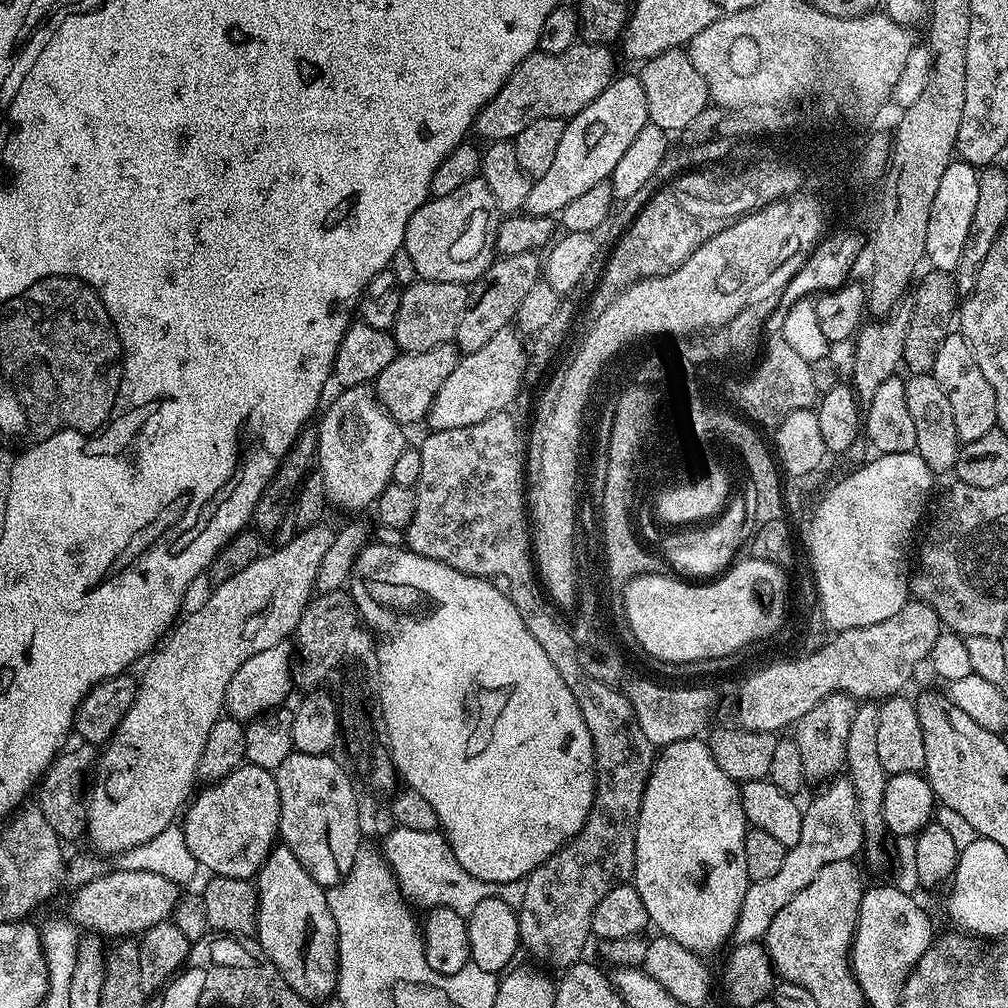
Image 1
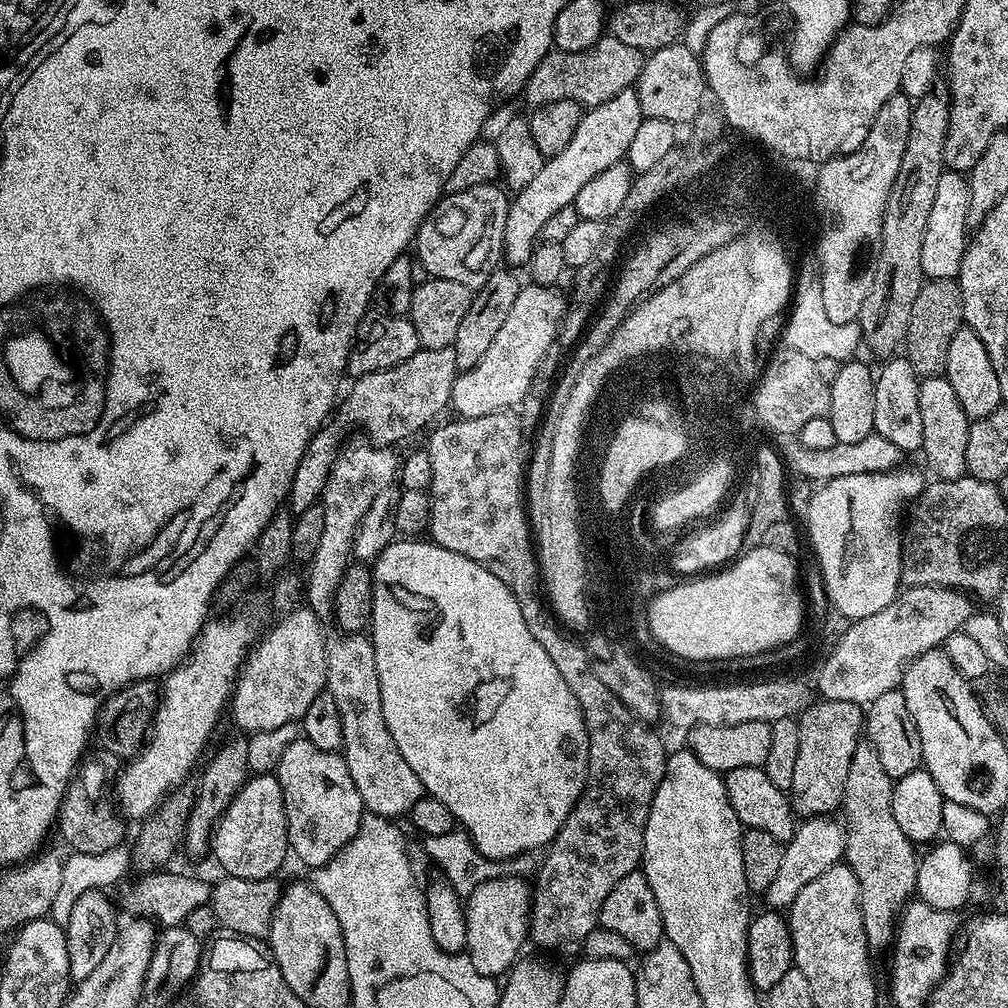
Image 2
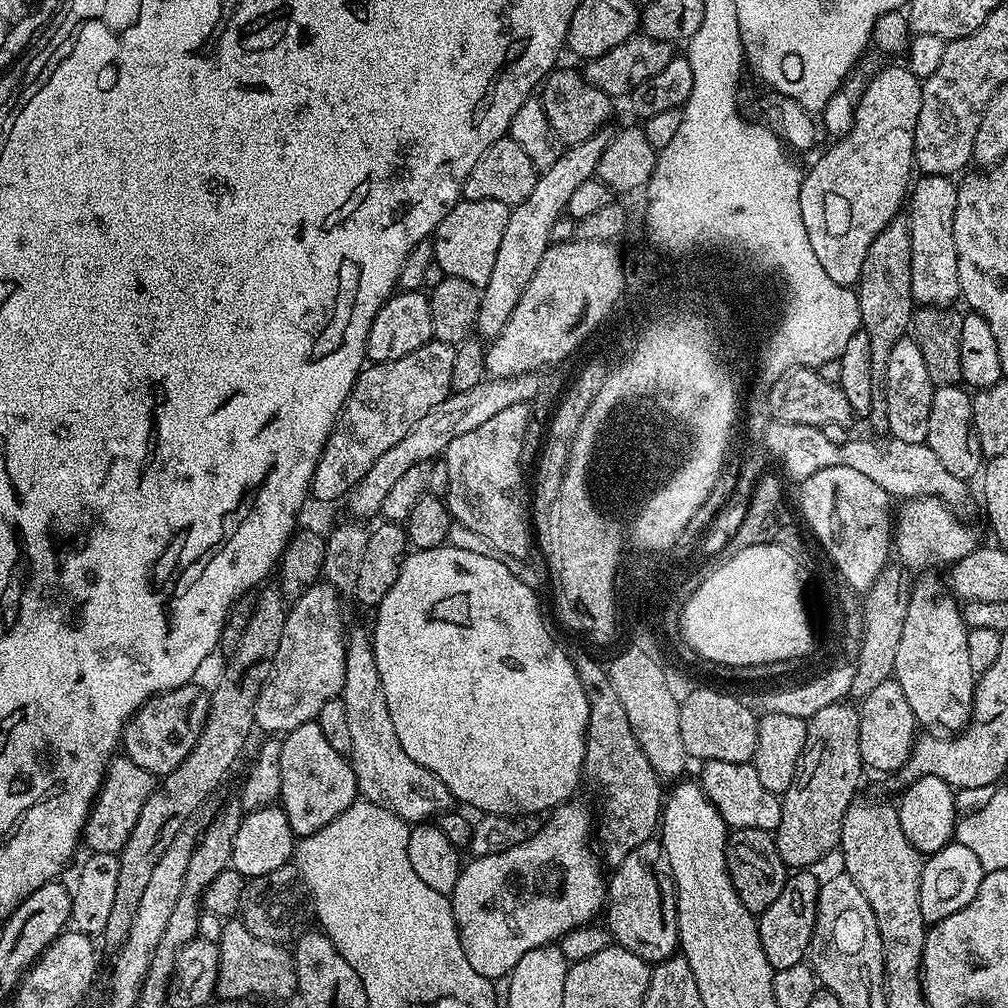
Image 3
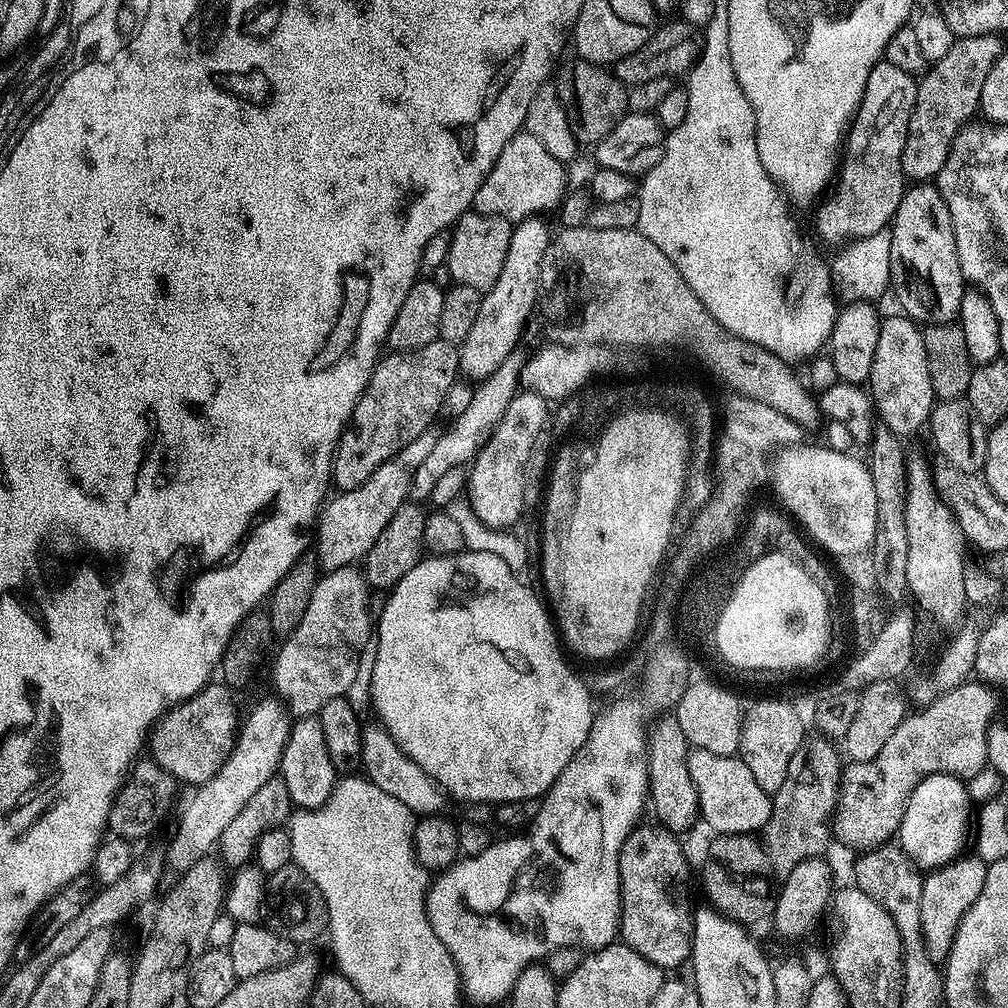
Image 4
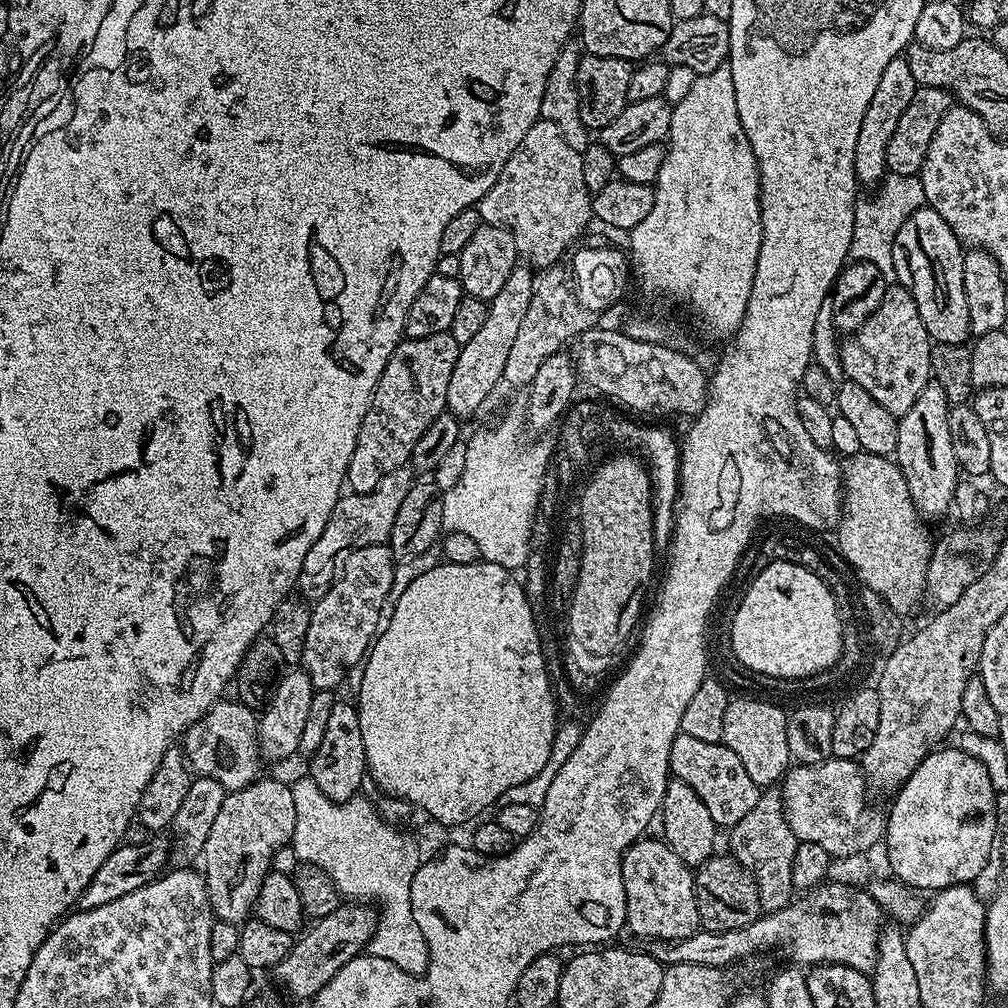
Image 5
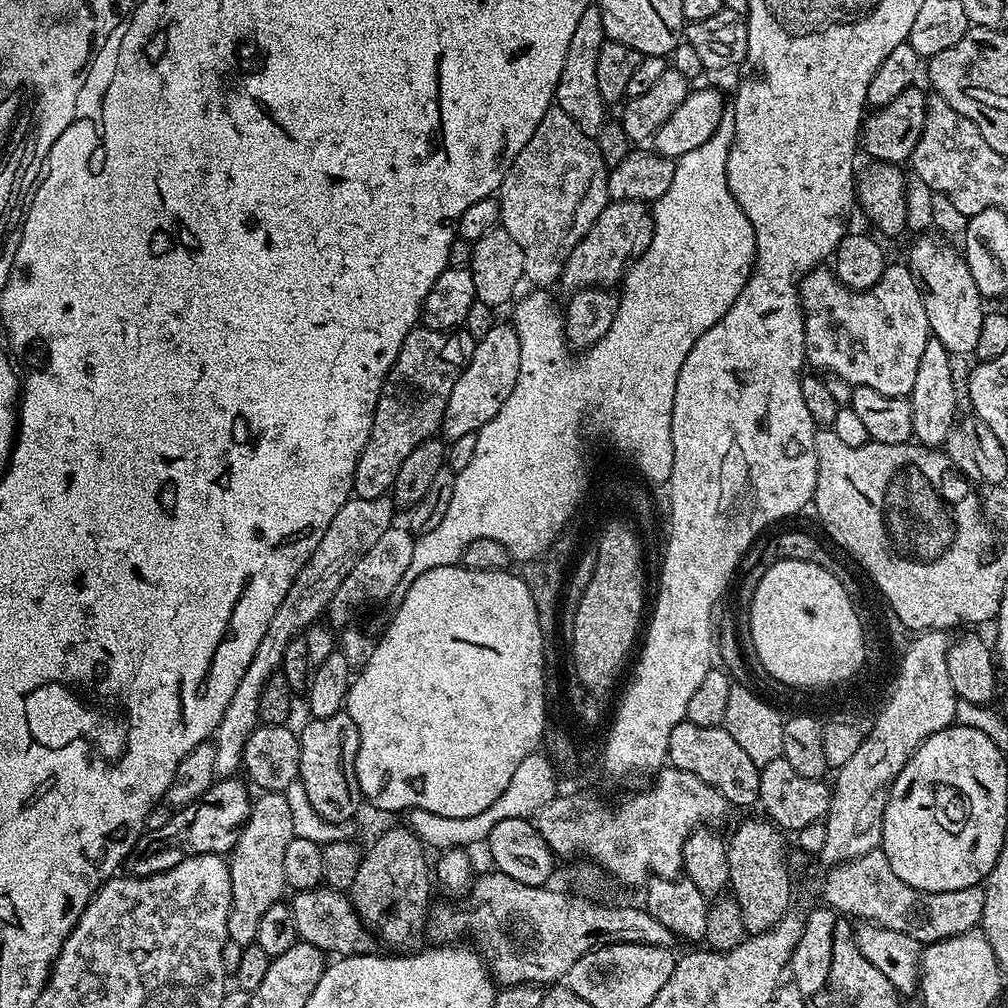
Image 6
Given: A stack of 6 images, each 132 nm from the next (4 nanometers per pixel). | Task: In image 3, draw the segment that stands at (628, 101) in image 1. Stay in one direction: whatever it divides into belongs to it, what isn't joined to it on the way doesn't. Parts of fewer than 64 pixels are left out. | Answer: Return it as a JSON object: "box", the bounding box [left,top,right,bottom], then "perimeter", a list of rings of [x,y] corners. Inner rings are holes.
{"box":[475,130,610,337],"perimeter":[[[604,130],[595,132],[590,138],[586,138],[586,142],[571,145],[567,150],[561,151],[554,166],[543,169],[537,175],[534,190],[530,190],[530,198],[512,208],[510,222],[506,222],[506,231],[502,233],[502,242],[498,246],[498,258],[494,261],[490,282],[486,282],[480,293],[475,331],[481,332],[481,337],[497,336],[502,326],[506,326],[510,314],[514,314],[514,306],[518,306],[522,290],[530,286],[530,278],[534,278],[534,270],[538,270],[542,254],[546,254],[548,245],[552,243],[550,230],[557,218],[565,215],[570,194],[574,194],[574,190],[582,186],[582,182],[595,177],[598,158],[602,158],[602,150],[606,150],[610,139],[609,133],[606,133]]]}

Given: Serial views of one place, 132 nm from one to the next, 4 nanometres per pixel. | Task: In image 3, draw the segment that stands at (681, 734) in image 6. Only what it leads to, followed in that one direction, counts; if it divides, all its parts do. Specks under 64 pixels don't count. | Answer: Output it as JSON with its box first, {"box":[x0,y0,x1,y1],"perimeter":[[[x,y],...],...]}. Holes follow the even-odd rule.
{"box":[699,760,782,833],"perimeter":[[[705,760],[699,768],[699,786],[706,794],[706,798],[710,798],[718,814],[722,814],[729,829],[753,828],[775,833],[778,822],[782,818],[781,797],[775,792],[766,790],[766,786],[762,786],[762,781],[758,779],[758,770],[752,763],[739,764],[738,762]]]}

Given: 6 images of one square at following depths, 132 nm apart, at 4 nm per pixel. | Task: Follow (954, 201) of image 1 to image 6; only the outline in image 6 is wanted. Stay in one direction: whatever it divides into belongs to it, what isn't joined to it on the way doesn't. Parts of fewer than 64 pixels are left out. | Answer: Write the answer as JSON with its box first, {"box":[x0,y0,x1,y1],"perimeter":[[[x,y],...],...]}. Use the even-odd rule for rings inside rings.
{"box":[906,230,986,356],"perimeter":[[[928,230],[917,235],[913,242],[912,249],[908,252],[906,263],[916,279],[920,281],[920,292],[922,302],[926,306],[926,318],[928,319],[928,331],[946,350],[953,356],[968,356],[975,353],[978,346],[978,333],[982,330],[982,322],[986,315],[985,297],[980,295],[978,286],[974,286],[974,274],[970,274],[968,264],[964,261],[963,255],[956,252],[940,236],[935,236],[934,231]]]}

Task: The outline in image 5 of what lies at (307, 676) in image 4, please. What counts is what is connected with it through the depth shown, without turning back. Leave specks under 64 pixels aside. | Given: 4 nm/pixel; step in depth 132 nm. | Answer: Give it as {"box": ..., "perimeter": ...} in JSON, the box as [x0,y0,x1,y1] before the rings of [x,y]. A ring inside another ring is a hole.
{"box":[302,544,397,690],"perimeter":[[[388,544],[354,548],[343,557],[330,590],[326,590],[324,597],[311,605],[312,617],[310,630],[306,630],[306,650],[302,668],[308,673],[313,689],[336,690],[336,687],[347,678],[348,671],[356,663],[357,667],[367,657],[368,650],[378,635],[378,614],[382,611],[382,602],[386,602],[386,594],[390,594],[397,563],[397,557],[392,555],[392,549]]]}

